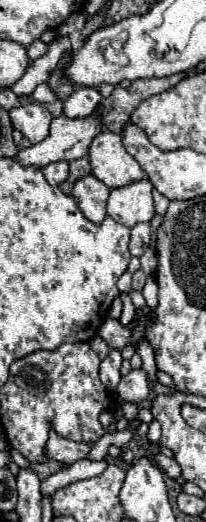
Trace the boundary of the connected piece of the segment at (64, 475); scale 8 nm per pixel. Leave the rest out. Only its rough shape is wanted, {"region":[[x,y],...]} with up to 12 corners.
{"region":[[77,460],[41,482],[43,496],[59,488],[99,476],[107,460]]}

